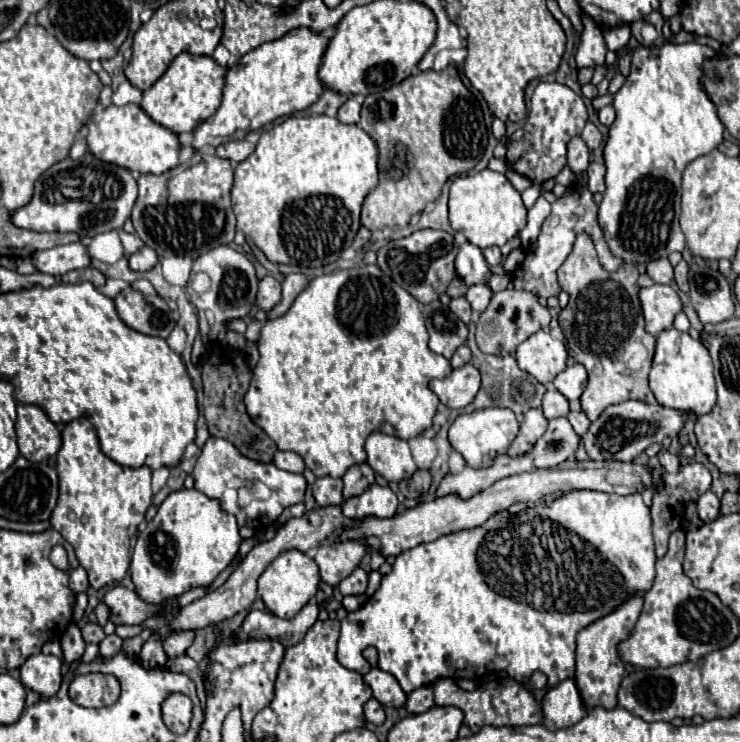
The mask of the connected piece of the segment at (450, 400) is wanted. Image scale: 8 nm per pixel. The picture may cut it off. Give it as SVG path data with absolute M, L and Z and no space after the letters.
M464 364L458 370L452 370L450 376L442 380L432 380L430 390L440 398L448 408L464 408L472 404L474 396L480 390L480 372L472 364Z

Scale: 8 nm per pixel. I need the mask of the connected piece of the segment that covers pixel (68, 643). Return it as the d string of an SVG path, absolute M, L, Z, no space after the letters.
M76 624L68 626L68 630L66 630L66 634L62 636L60 642L62 642L62 660L66 664L72 664L72 662L82 658L86 644L84 644L84 640L80 636L80 628Z

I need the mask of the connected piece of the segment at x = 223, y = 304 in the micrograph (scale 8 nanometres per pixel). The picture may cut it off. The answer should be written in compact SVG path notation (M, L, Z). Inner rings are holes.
M218 246L202 254L194 262L194 274L196 272L206 272L212 280L210 292L216 298L216 306L214 306L216 324L226 324L228 320L244 318L252 310L256 302L256 294L258 294L258 278L256 278L252 262L244 254L240 254L238 250L232 250L230 246Z

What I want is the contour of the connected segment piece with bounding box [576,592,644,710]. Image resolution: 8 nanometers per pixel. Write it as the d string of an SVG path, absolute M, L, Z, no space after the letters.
M638 592L630 596L626 602L622 602L618 608L614 608L608 616L598 618L590 626L582 628L576 636L576 684L582 692L584 704L588 710L592 710L596 704L604 704L604 708L614 708L616 706L616 694L622 682L624 674L624 664L616 652L616 644L624 638L630 636L640 610L644 604L644 594Z

